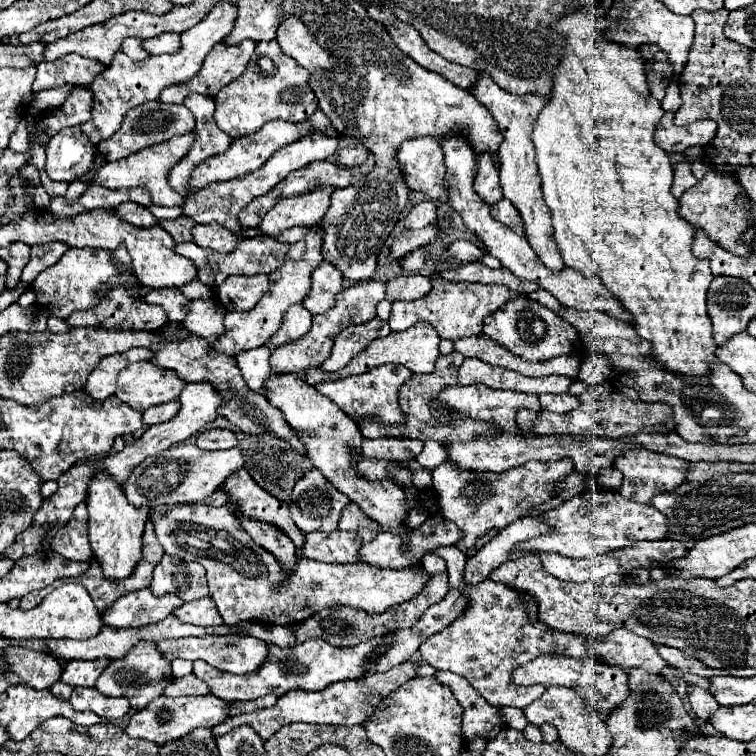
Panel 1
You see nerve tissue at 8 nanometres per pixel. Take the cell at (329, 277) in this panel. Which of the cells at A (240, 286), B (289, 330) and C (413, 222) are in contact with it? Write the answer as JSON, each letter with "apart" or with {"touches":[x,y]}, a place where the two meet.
{"A":"apart","B":{"touches":[307,309]},"C":"apart"}

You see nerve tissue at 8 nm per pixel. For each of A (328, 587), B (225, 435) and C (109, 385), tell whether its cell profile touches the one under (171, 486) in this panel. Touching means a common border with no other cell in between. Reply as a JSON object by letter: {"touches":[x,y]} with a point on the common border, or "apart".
{"A":{"touches":[185,503]},"B":{"touches":[212,449]},"C":"apart"}

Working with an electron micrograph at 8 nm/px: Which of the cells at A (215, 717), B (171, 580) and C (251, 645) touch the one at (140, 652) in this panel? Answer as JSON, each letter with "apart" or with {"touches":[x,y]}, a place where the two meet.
{"A":{"touches":[149,703]},"B":"apart","C":{"touches":[161,653]}}

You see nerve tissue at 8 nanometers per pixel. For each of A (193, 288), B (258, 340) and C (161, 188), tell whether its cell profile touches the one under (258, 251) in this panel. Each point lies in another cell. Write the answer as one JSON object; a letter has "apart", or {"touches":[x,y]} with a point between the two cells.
{"A":{"touches":[205,284]},"B":{"touches":[283,261]},"C":"apart"}

